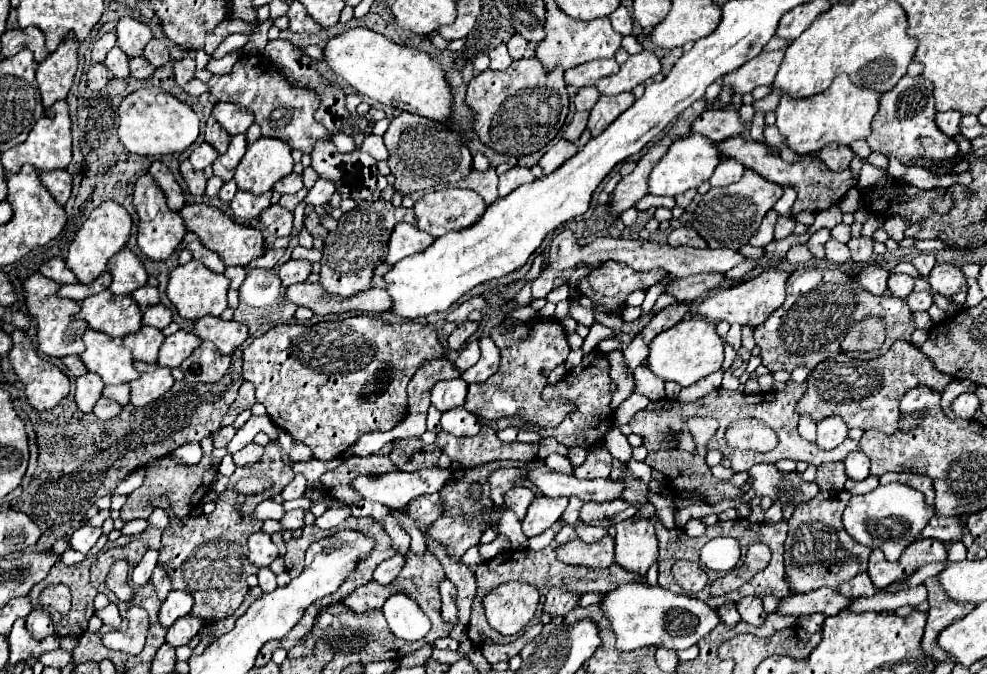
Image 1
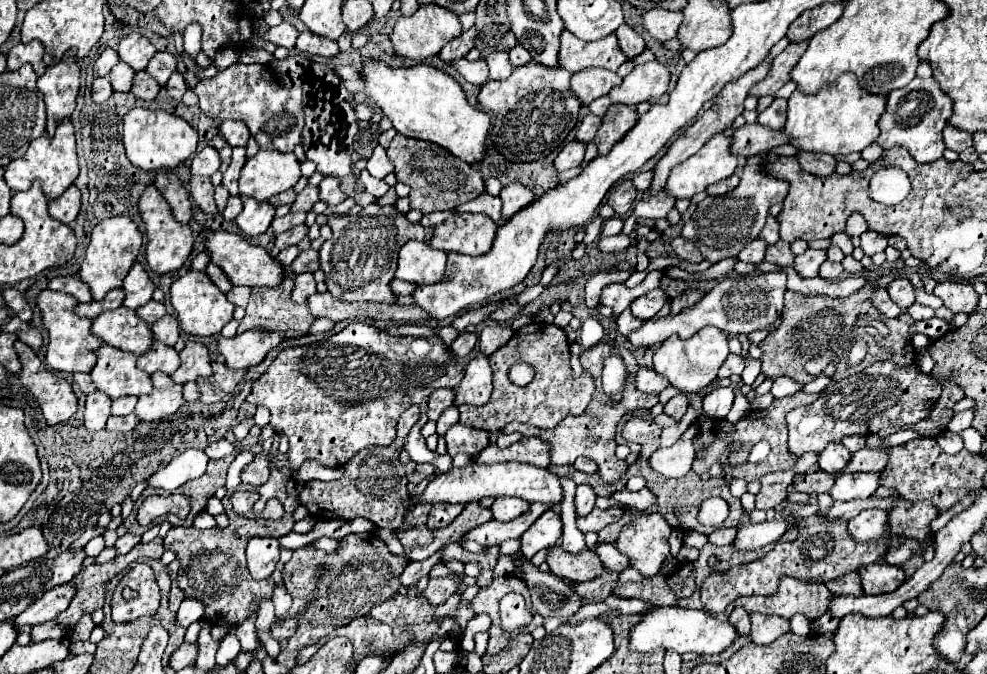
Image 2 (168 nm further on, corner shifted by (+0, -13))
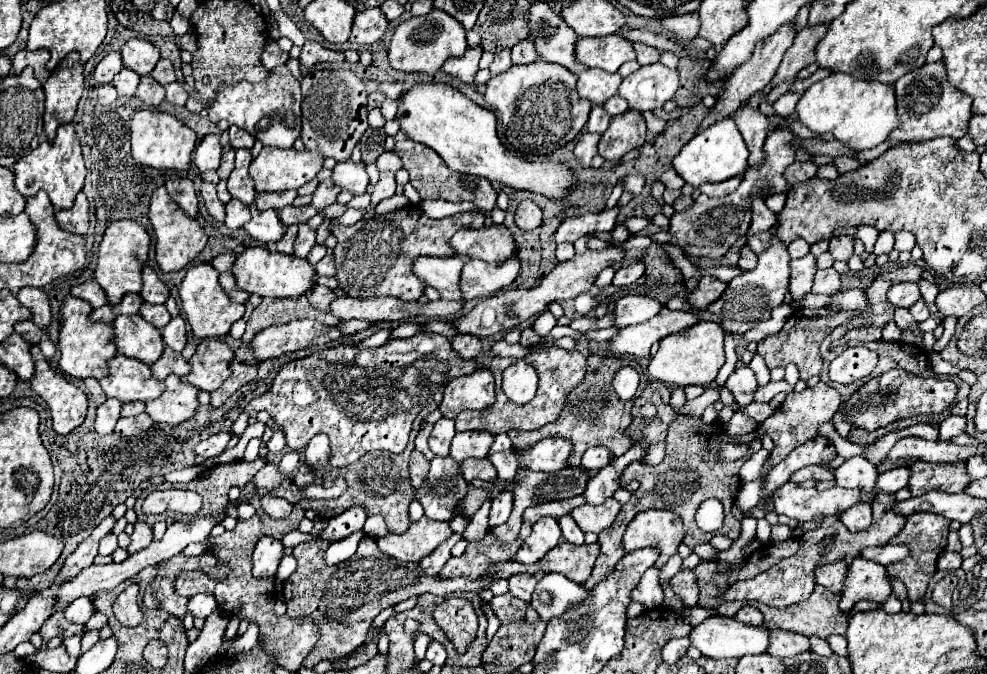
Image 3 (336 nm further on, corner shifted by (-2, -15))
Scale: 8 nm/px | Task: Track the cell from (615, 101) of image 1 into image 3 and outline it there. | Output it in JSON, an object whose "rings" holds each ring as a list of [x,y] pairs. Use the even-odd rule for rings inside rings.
{"rings":[[[628,110],[612,118],[612,124],[598,142],[598,154],[604,160],[618,162],[624,158],[626,152],[640,148],[646,142],[646,138],[648,138],[648,130],[642,114],[636,110]]]}

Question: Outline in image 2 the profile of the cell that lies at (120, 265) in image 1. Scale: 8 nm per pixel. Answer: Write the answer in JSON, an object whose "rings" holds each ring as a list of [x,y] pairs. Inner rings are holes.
{"rings":[[[134,264],[130,268],[130,272],[126,274],[124,278],[124,284],[122,284],[122,290],[126,292],[126,298],[124,298],[124,306],[126,308],[140,308],[142,304],[146,304],[150,298],[152,298],[152,292],[154,292],[154,284],[152,280],[148,278],[148,272],[144,270],[142,264]]]}

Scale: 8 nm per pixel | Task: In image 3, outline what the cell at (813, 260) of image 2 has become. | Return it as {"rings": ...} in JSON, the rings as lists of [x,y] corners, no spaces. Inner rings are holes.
{"rings":[[[806,254],[804,258],[798,258],[798,260],[790,260],[788,292],[792,302],[800,304],[806,298],[806,294],[812,288],[814,274],[816,274],[816,258],[812,254]]]}

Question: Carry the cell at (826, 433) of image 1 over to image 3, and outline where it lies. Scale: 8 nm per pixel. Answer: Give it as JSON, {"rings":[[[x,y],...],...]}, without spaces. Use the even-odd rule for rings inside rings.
{"rings":[[[862,456],[848,458],[842,466],[836,468],[834,476],[838,486],[860,490],[860,502],[872,502],[876,498],[878,472],[876,466],[872,466]]]}

